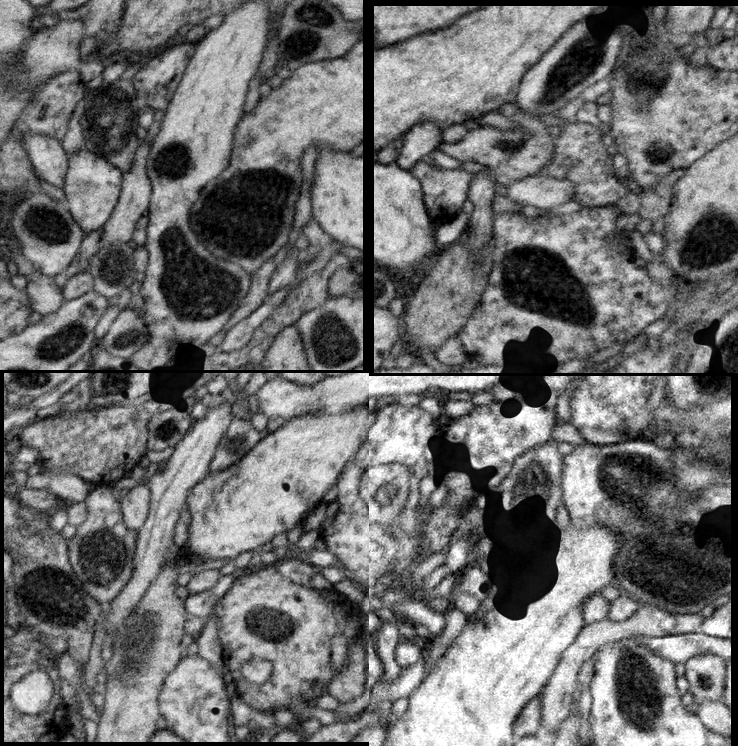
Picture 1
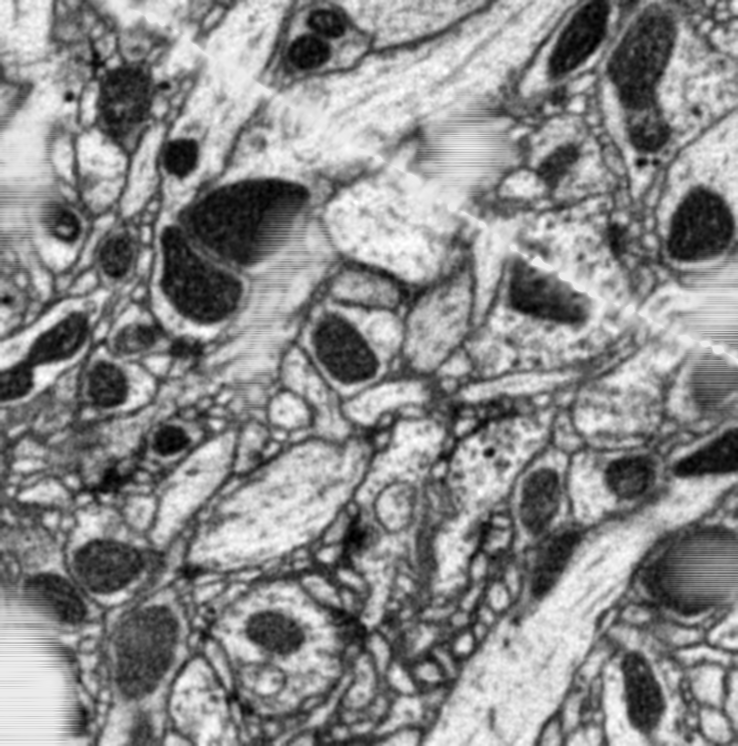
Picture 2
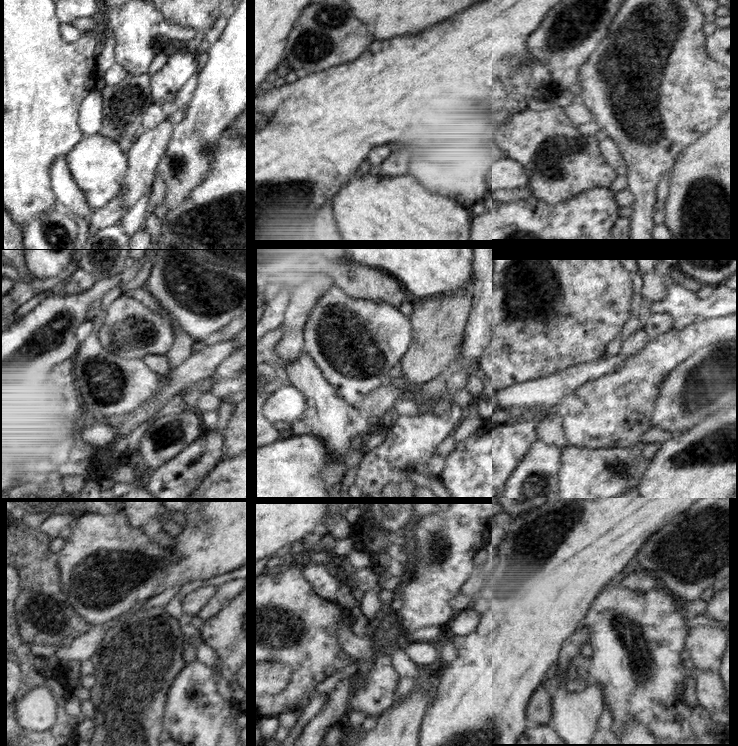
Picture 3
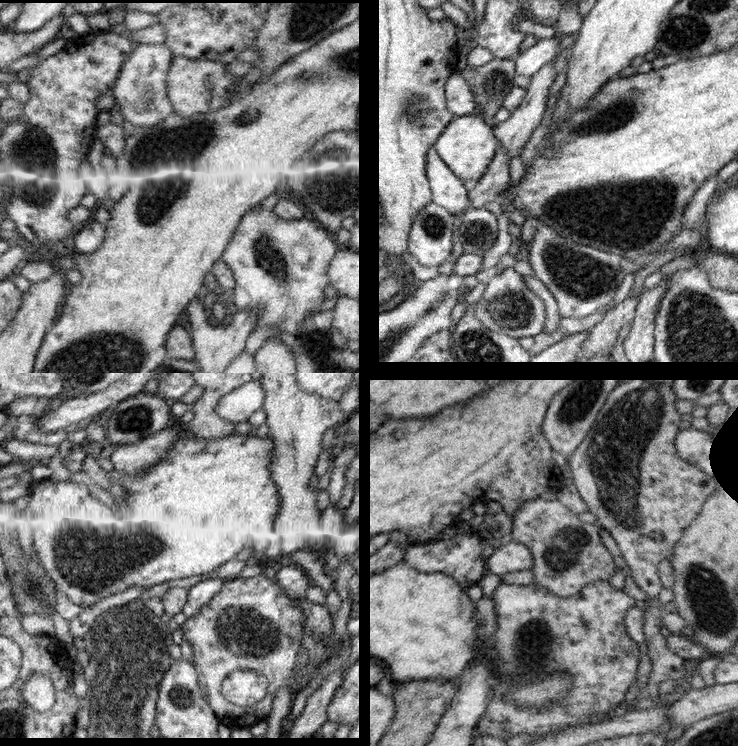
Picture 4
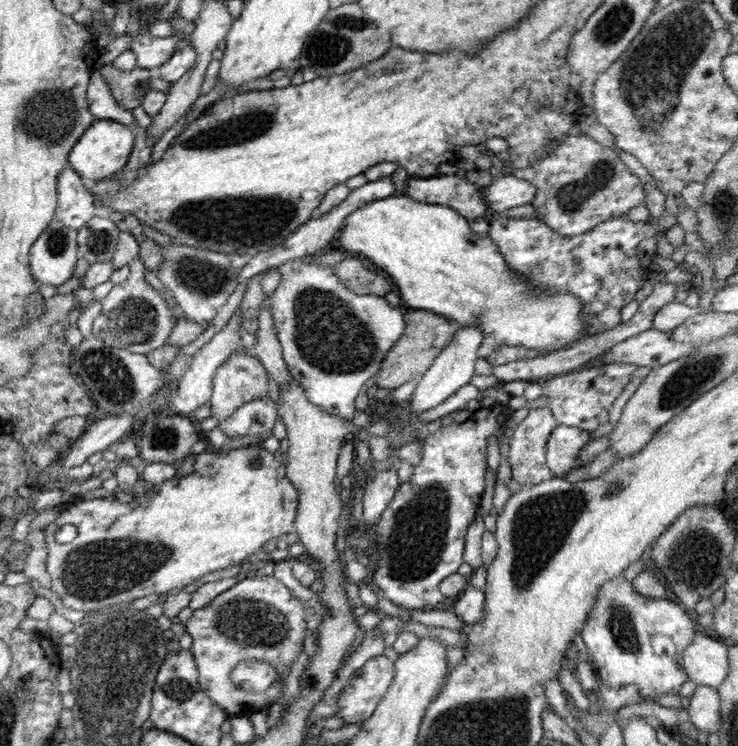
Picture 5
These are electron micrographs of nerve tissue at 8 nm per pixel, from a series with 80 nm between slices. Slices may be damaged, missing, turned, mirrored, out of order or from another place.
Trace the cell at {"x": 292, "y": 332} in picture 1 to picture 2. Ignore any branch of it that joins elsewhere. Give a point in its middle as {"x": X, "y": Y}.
{"x": 299, "y": 375}

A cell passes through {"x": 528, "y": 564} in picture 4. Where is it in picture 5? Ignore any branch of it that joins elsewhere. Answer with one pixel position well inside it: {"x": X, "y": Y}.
{"x": 507, "y": 192}

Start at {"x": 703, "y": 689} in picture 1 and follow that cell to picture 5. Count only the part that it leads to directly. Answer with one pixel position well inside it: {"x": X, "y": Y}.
{"x": 707, "y": 662}

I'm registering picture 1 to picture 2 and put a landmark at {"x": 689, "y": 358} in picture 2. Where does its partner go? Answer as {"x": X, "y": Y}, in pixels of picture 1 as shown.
{"x": 695, "y": 361}

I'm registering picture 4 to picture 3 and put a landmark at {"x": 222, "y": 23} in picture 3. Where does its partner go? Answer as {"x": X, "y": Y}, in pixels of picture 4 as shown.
{"x": 592, "y": 1}

